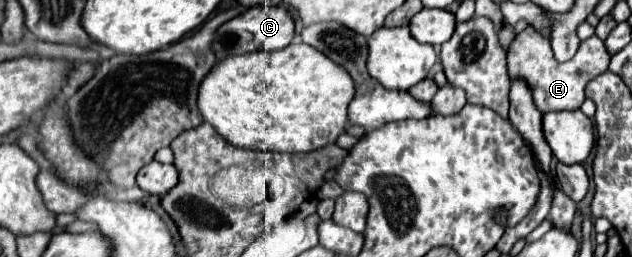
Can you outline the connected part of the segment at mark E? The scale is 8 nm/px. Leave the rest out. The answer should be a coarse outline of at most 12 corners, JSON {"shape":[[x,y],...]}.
{"shape":[[533,28],[507,50],[539,112],[577,110],[609,66],[603,40],[583,40],[559,64]]}

